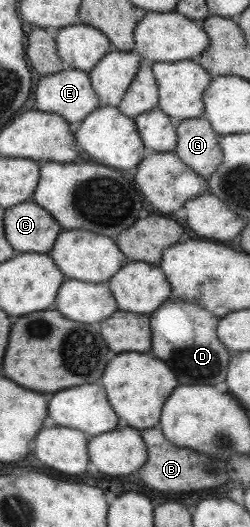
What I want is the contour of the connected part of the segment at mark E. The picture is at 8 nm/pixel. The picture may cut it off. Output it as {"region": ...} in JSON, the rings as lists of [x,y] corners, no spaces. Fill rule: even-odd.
{"region":[[[65,67],[62,71],[53,74],[40,75],[40,83],[34,91],[34,101],[36,101],[36,109],[62,116],[72,133],[80,127],[81,121],[86,115],[100,107],[98,96],[91,86],[88,72],[70,67]]]}

